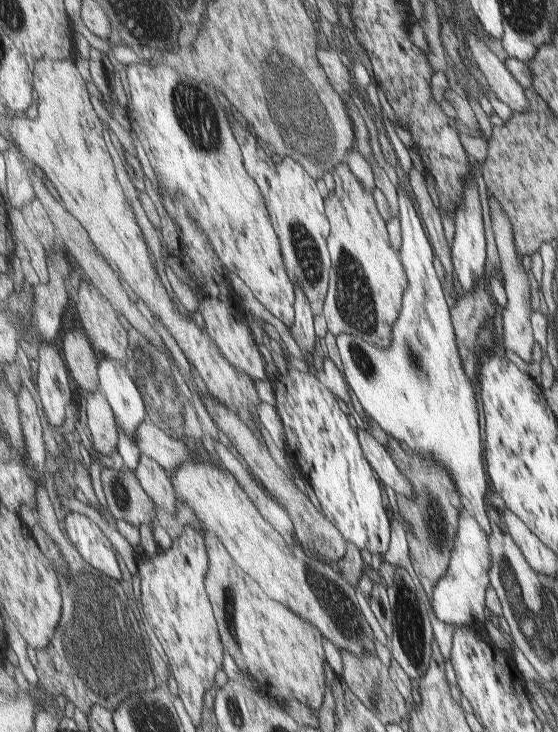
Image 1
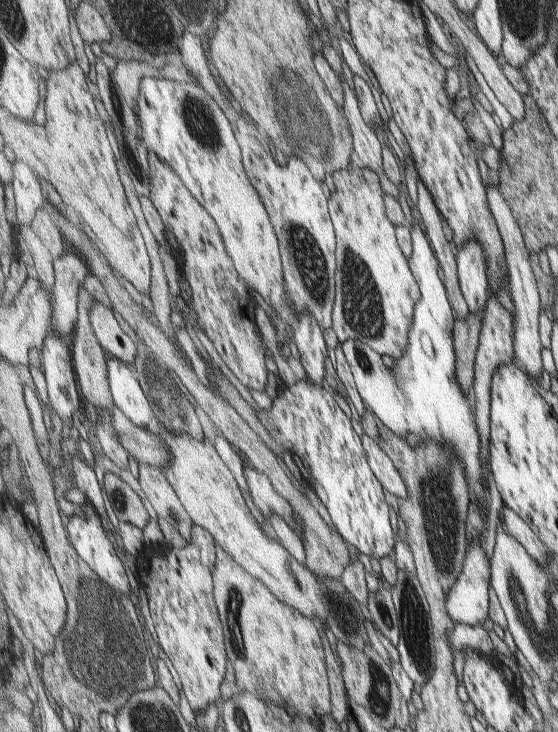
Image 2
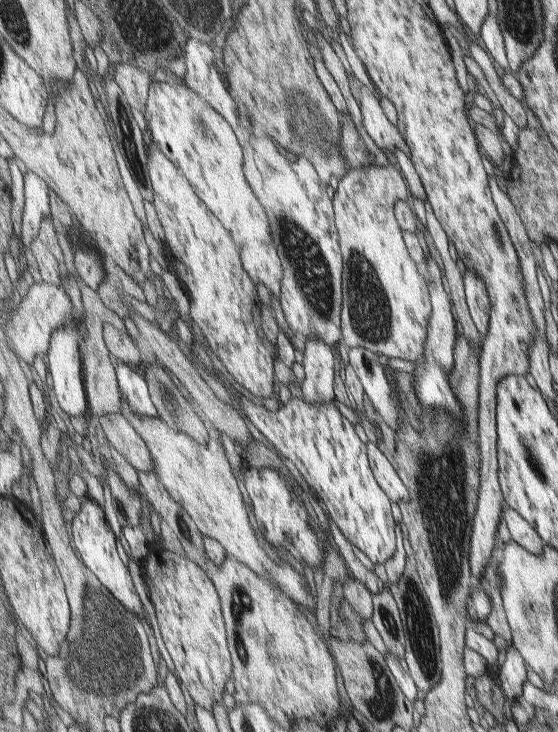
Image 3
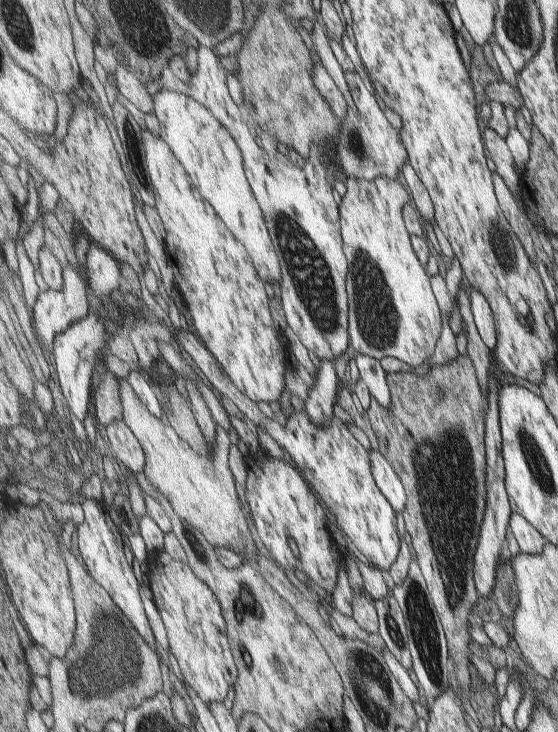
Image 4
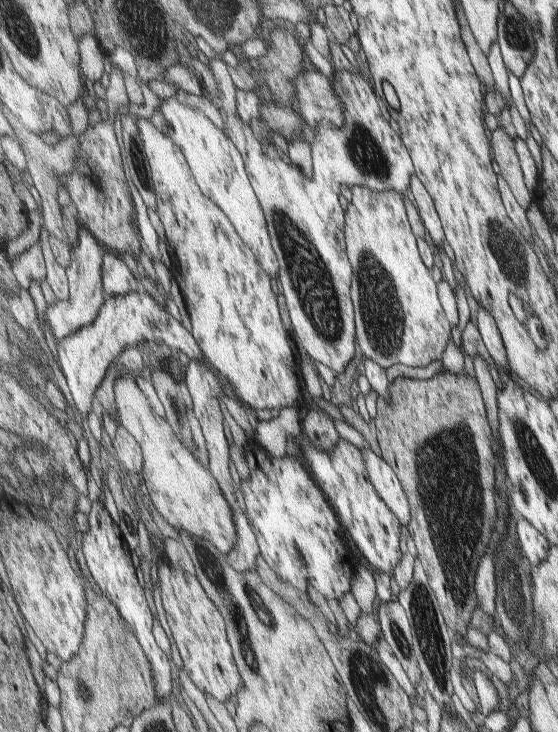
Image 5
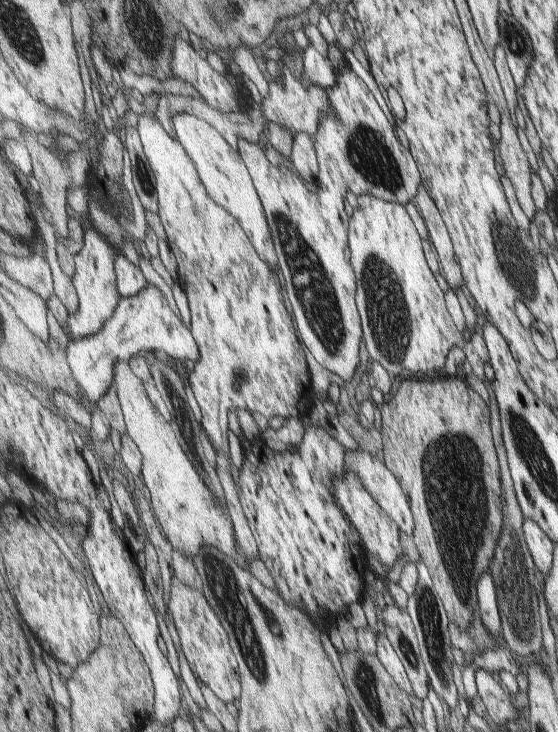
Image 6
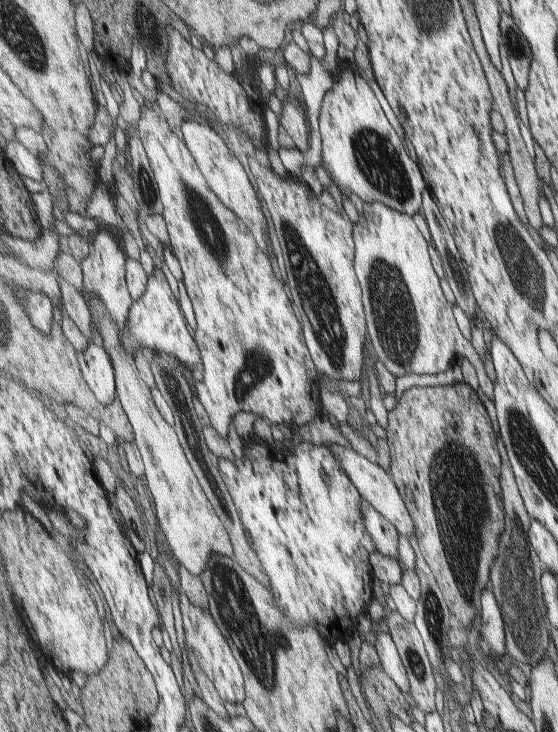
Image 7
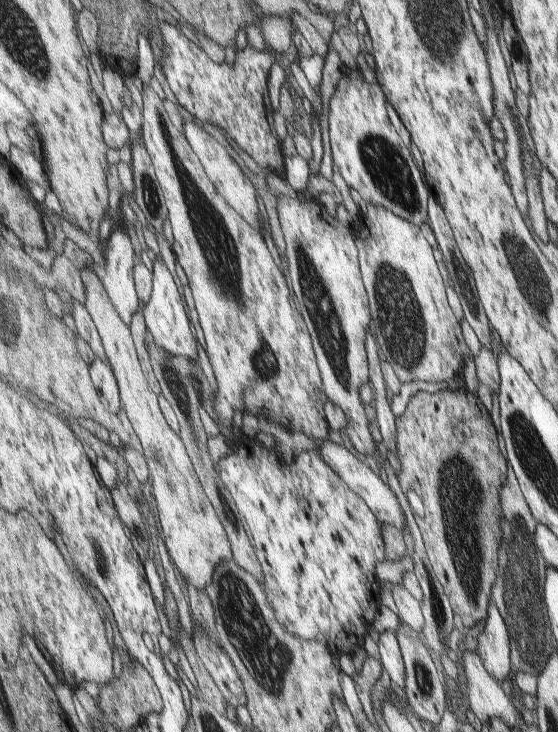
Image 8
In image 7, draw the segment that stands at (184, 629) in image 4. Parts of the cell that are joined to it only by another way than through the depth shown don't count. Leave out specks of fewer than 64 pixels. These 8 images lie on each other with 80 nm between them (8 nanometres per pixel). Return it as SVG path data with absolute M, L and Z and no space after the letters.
M186 594L181 596L181 604L183 604L183 616L185 616L185 628L187 628L187 646L195 653L203 670L211 678L225 702L231 702L231 704L245 702L243 671L239 663L235 661L235 655L226 636L219 626L213 622L211 615L195 606Z

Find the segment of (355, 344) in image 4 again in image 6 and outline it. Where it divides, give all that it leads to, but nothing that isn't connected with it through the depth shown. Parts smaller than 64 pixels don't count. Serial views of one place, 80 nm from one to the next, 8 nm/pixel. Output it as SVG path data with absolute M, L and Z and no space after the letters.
M373 195L356 196L357 210L349 218L349 248L358 275L358 306L362 316L364 342L371 362L379 361L390 373L398 377L405 370L411 373L429 373L441 370L447 364L447 354L459 342L461 327L451 318L434 271L429 266L423 237L406 206L390 203Z

